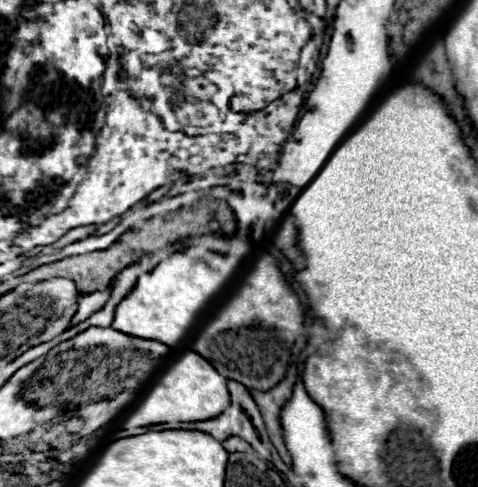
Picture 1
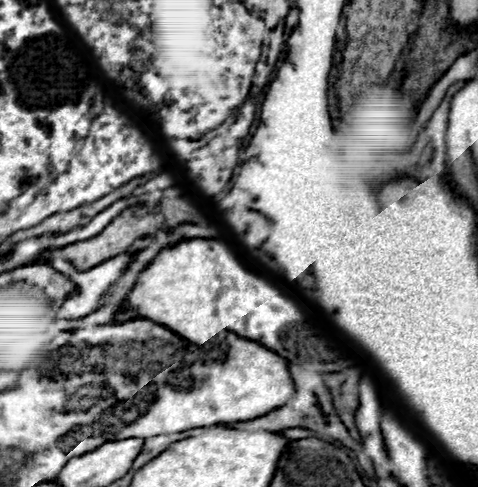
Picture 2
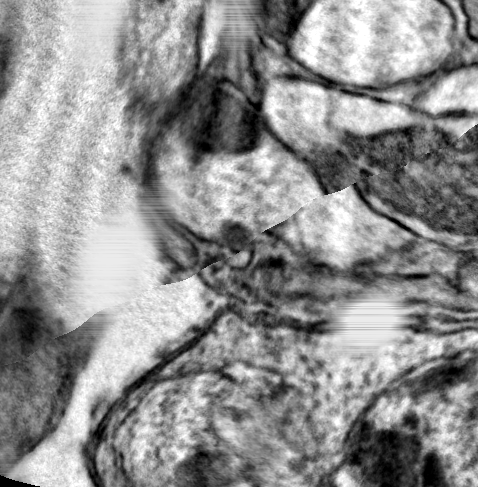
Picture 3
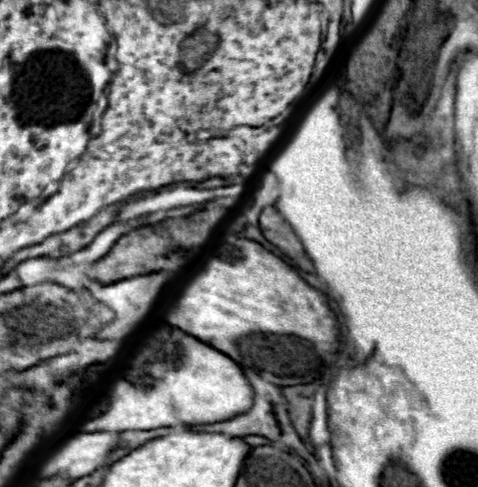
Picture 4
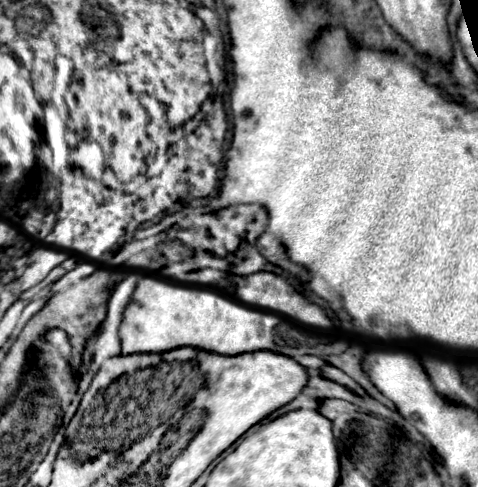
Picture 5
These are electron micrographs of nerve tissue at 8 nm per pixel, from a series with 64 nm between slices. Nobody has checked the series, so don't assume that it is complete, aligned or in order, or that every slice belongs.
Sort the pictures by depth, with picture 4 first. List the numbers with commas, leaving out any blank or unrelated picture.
4, 2, 3, 1, 5

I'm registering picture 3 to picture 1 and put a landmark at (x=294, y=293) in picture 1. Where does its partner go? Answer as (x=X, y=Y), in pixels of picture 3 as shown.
(x=155, y=175)

